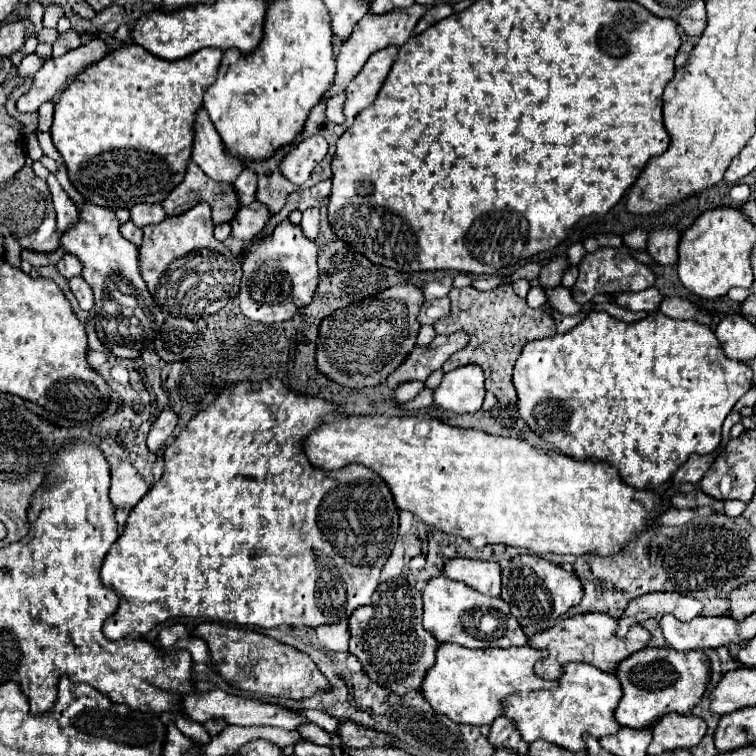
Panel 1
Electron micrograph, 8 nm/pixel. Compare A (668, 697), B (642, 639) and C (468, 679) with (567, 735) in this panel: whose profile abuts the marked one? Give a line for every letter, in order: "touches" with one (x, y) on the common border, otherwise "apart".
A: touches (619, 699)
B: touches (585, 663)
C: touches (524, 692)

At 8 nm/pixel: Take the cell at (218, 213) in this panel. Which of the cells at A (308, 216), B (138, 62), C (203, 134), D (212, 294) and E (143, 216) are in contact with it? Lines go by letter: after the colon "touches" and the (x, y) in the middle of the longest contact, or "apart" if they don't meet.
A: apart
B: touches (179, 182)
C: touches (209, 175)
D: touches (195, 205)
E: touches (164, 209)

